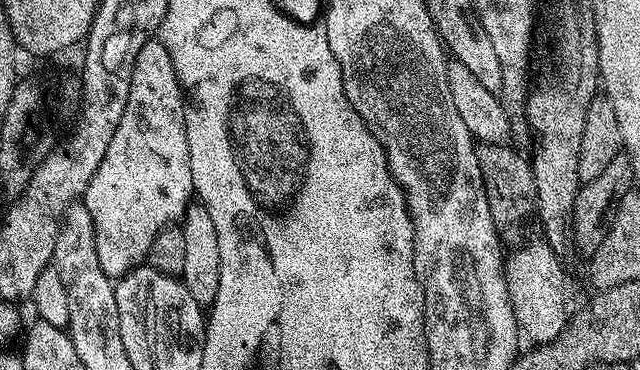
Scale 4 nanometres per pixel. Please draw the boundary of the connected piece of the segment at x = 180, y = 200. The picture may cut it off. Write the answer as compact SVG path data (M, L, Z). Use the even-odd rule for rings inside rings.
M149 37L146 45L138 49L138 57L132 66L122 117L113 127L108 148L82 196L84 208L94 221L98 265L102 265L102 273L119 277L141 266L148 258L150 245L154 245L154 237L158 237L165 227L179 224L189 203L193 202L184 105L184 91L174 71L174 61L170 61L170 53L166 53L166 45L162 45L159 38Z

